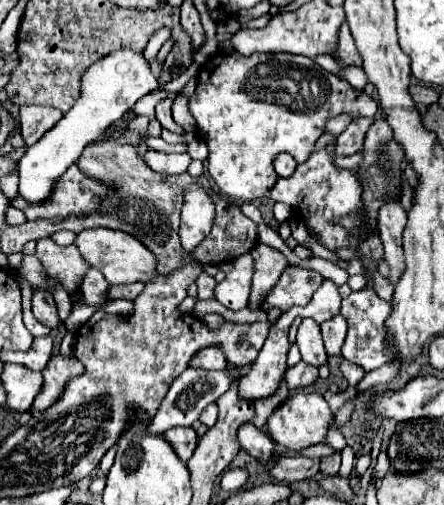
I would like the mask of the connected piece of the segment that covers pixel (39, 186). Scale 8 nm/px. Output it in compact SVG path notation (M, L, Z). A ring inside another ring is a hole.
M117 50L101 58L83 74L81 98L75 102L75 106L37 144L27 148L23 158L19 160L19 196L29 204L41 204L43 200L47 200L47 196L51 196L55 188L55 180L59 180L59 176L63 176L67 168L71 168L77 162L83 148L95 142L99 136L103 136L105 130L113 122L117 122L129 108L133 108L133 104L141 96L149 94L159 86L166 92L178 93L190 79L197 78L199 70L198 65L193 62L181 76L159 85L157 78L151 74L143 54L131 50Z

